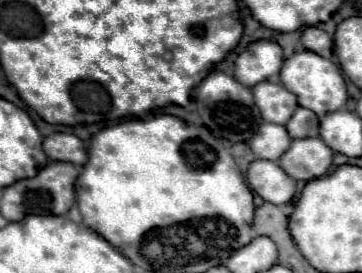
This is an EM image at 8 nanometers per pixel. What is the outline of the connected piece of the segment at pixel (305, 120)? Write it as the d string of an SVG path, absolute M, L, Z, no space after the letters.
M299 107L295 115L289 119L285 125L289 135L293 139L303 139L303 137L317 137L319 135L319 121L317 115L305 107Z

